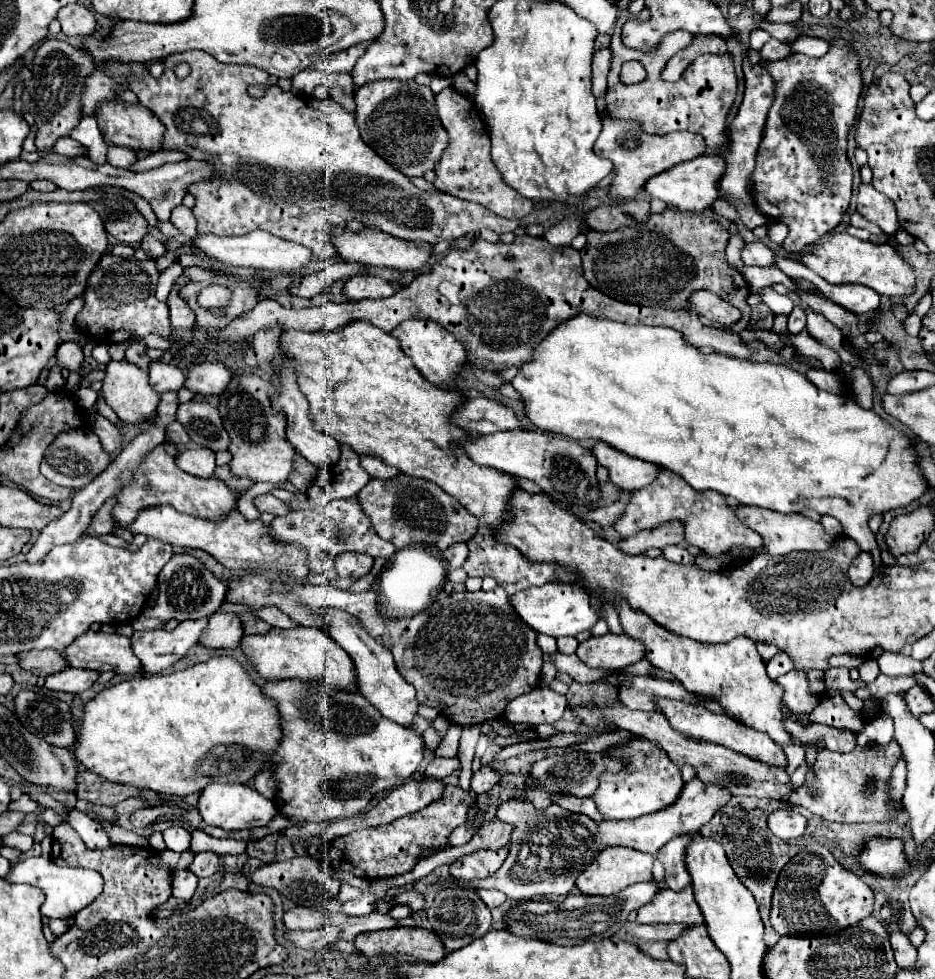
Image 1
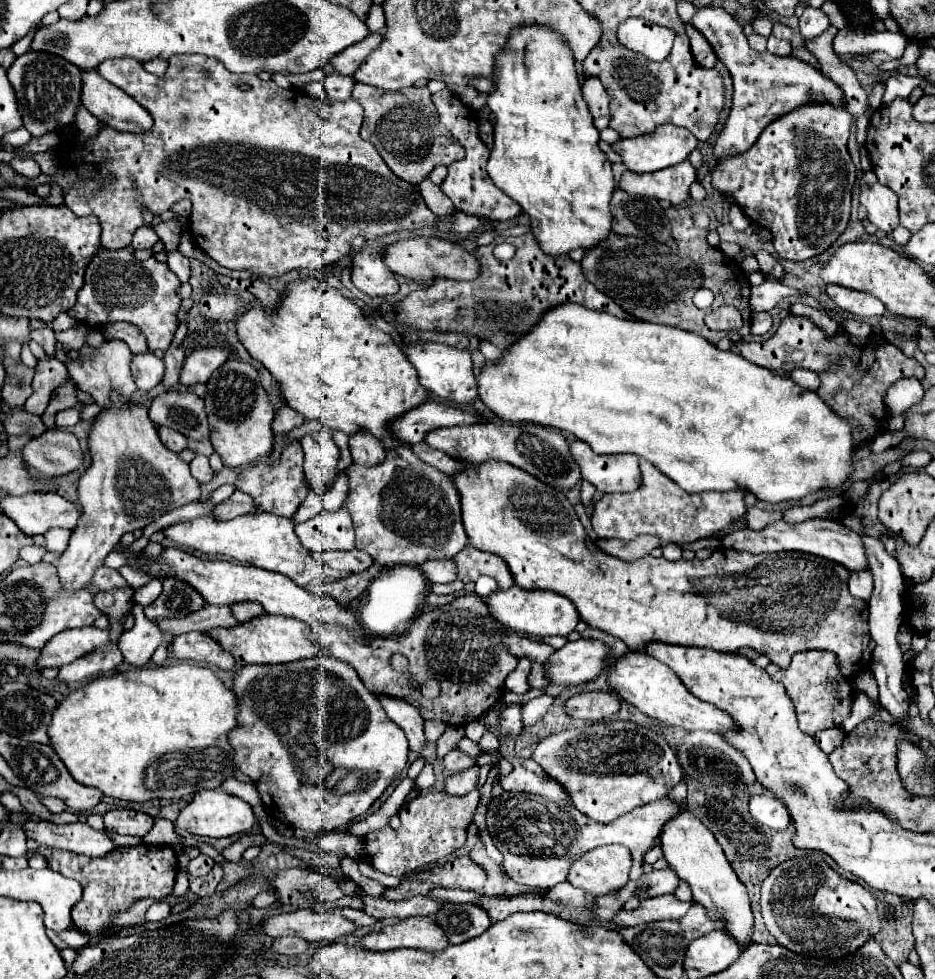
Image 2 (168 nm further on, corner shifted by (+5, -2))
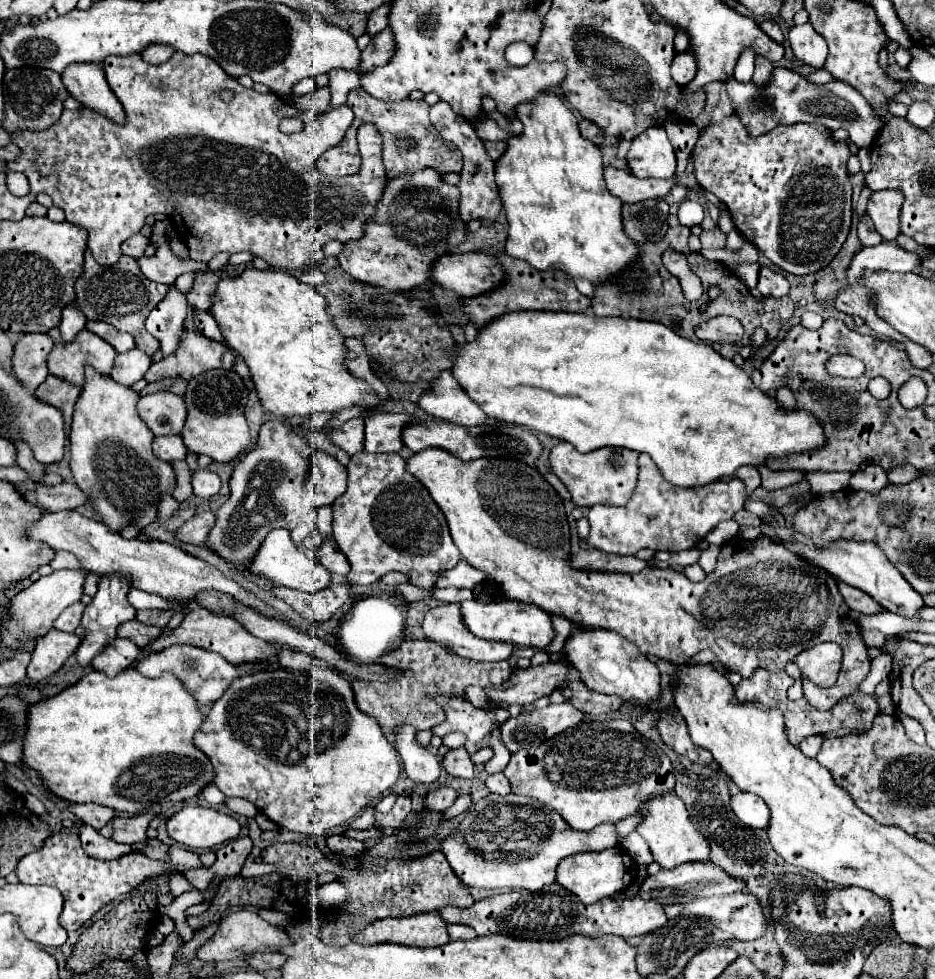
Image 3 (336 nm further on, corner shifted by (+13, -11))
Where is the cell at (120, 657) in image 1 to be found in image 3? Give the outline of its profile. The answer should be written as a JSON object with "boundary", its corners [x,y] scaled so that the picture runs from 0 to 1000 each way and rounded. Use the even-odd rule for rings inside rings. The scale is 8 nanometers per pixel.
{"boundary":[[[53,644],[49,650],[41,652],[39,664],[30,678],[30,693],[47,695],[62,686],[66,678],[83,664],[86,652],[81,648],[68,648],[64,644]]]}

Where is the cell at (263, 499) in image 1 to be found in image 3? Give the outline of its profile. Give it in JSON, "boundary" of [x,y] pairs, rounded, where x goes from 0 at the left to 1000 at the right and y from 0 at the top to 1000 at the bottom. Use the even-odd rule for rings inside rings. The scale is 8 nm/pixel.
{"boundary":[[[214,523],[190,541],[190,550],[203,556],[218,556],[218,552],[225,545],[225,539],[229,537],[229,531],[231,531],[229,523]]]}

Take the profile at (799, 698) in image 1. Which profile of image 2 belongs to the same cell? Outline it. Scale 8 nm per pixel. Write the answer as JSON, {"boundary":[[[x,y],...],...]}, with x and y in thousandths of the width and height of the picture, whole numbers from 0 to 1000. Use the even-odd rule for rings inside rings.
{"boundary":[[[858,665],[847,671],[844,681],[834,682],[825,677],[819,685],[828,696],[839,700],[843,712],[851,722],[856,745],[864,751],[888,743],[901,743],[903,734],[911,728],[913,706],[909,696],[901,692],[896,673],[890,665]]]}

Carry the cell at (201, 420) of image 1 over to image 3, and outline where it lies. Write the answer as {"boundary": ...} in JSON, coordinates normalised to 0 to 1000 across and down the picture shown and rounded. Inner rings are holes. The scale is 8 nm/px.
{"boundary":[[[167,400],[152,404],[148,409],[148,421],[165,445],[195,443],[201,425],[197,407],[184,400]]]}

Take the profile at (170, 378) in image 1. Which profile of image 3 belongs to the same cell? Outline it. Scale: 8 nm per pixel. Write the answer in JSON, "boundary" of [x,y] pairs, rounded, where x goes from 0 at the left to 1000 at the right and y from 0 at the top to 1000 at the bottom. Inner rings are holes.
{"boundary":[[[143,355],[139,360],[133,360],[133,362],[124,364],[122,380],[118,382],[118,386],[124,388],[126,392],[139,396],[141,392],[145,392],[148,388],[154,386],[160,372],[163,372],[163,366],[156,364],[152,358]]]}

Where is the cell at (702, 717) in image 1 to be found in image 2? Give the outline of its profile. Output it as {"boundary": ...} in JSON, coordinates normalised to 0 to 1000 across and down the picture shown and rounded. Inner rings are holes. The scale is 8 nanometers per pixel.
{"boundary":[[[670,665],[670,669],[659,671],[657,679],[650,683],[650,700],[655,706],[667,712],[667,716],[676,718],[687,728],[712,741],[732,743],[736,747],[753,745],[753,747],[764,747],[764,749],[772,749],[785,743],[785,739],[781,739],[781,732],[772,724],[744,714],[732,702],[725,689],[721,689],[717,681],[712,681],[710,677],[704,677],[699,671],[691,669],[691,665]]]}

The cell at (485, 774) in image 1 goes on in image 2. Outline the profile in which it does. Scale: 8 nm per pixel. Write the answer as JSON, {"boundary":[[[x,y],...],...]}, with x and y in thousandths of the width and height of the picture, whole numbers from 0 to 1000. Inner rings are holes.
{"boundary":[[[505,783],[501,788],[481,792],[475,798],[475,808],[479,812],[488,812],[488,814],[490,812],[498,812],[498,810],[503,810],[509,804],[509,798],[511,798],[511,783]]]}

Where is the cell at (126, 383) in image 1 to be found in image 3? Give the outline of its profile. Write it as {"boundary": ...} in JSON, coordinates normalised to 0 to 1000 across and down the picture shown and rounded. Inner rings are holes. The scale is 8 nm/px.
{"boundary":[[[56,335],[51,341],[58,347],[58,355],[51,362],[51,378],[58,384],[83,396],[90,394],[92,374],[98,374],[109,384],[118,384],[126,360],[116,349],[94,337],[88,337],[77,351],[66,351],[62,335]]]}

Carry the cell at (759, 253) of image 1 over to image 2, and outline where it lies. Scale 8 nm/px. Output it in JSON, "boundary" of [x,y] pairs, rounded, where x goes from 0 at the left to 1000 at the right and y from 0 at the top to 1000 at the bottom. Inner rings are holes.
{"boundary":[[[811,256],[811,258],[809,258],[809,265],[811,265],[813,275],[815,275],[817,281],[824,281],[824,283],[836,285],[839,275],[836,275],[836,271],[832,269],[832,265],[828,265],[828,263],[826,263],[824,258],[819,258],[819,256]]]}

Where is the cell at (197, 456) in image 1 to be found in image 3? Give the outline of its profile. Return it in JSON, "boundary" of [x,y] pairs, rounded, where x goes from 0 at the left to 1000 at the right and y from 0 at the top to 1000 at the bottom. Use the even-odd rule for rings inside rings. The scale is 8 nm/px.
{"boundary":[[[207,480],[205,482],[205,498],[214,509],[225,509],[235,501],[235,488],[225,480]]]}

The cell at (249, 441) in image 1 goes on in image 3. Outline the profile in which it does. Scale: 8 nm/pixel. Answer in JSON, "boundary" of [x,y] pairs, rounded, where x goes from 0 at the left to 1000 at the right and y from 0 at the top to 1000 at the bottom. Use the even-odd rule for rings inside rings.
{"boundary":[[[222,378],[205,386],[197,404],[201,415],[201,427],[195,441],[199,458],[210,464],[220,464],[235,474],[255,470],[270,454],[267,435],[261,425],[265,402],[261,388],[250,378]]]}

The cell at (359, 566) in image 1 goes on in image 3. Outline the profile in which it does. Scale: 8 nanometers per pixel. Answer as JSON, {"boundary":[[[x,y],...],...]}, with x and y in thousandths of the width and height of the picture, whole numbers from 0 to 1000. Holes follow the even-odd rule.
{"boundary":[[[349,552],[344,556],[344,560],[340,562],[340,572],[351,584],[366,586],[366,588],[370,588],[374,584],[374,574],[370,572],[370,568],[366,568],[366,564],[357,556],[357,552]]]}

